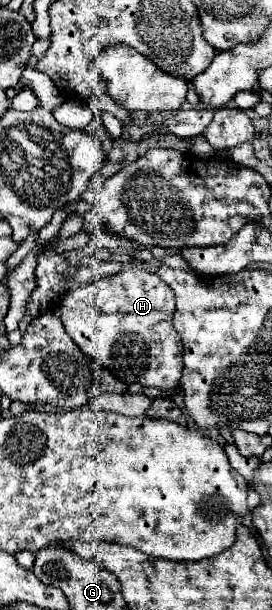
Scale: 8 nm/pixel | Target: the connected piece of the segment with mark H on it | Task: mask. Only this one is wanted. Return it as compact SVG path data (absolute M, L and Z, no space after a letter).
M131 267L94 284L70 290L60 306L62 324L82 352L106 366L124 384L138 382L164 392L178 388L183 343L174 326L174 294L156 274Z

